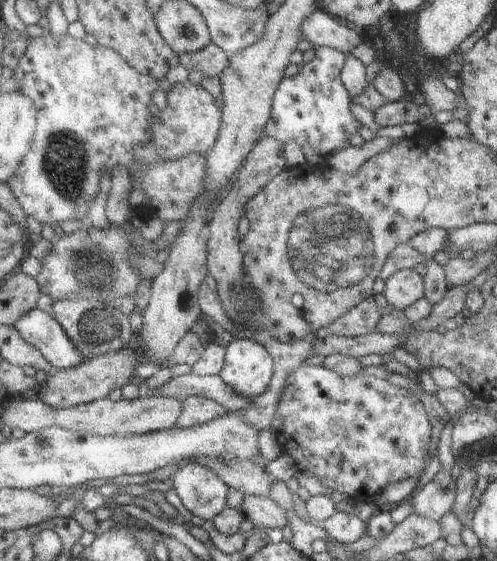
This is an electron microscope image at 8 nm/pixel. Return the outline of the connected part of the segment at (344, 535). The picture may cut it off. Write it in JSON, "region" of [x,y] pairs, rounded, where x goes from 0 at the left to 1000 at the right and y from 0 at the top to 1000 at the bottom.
{"region":[[[670,913],[658,929],[642,934],[676,966],[706,968],[734,954],[736,934],[706,913]]]}

